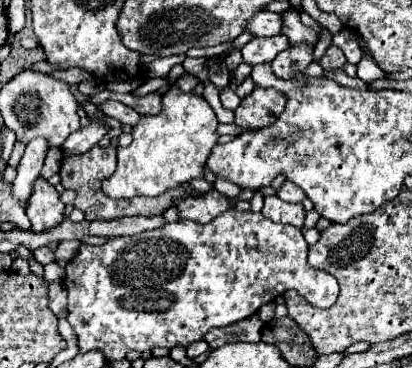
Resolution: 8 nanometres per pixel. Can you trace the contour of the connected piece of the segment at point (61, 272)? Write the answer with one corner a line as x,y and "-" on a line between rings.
52,262
46,266
43,266
43,268
45,280
48,280
49,282
60,283
64,281
65,269
58,266
56,262

